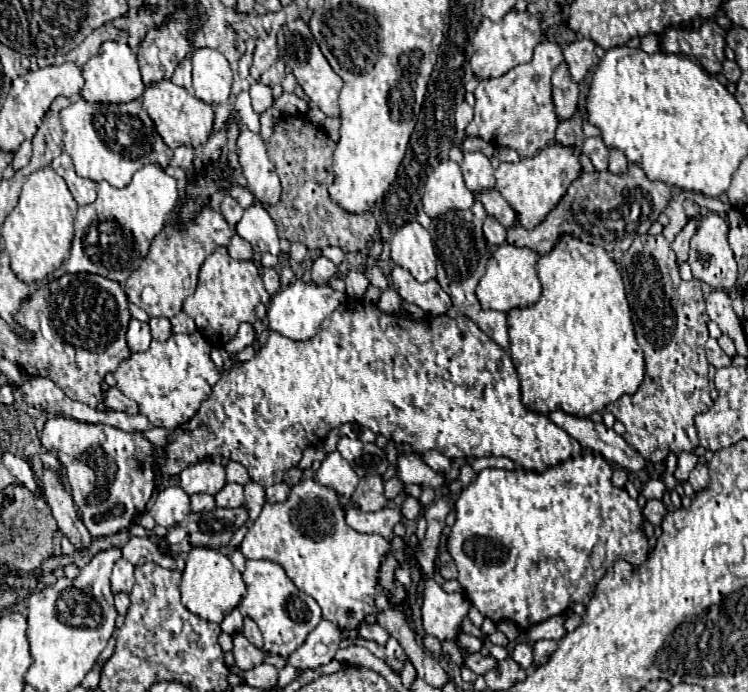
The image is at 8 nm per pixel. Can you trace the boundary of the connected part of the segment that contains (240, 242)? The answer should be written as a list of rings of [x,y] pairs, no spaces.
[[[238,235],[232,237],[232,241],[230,241],[230,245],[228,245],[228,253],[230,253],[234,259],[252,259],[252,255],[254,255],[252,245],[250,245],[246,239],[238,237]]]

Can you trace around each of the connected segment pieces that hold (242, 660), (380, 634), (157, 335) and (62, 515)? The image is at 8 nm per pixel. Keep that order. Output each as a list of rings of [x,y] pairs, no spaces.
[[[242,633],[234,635],[234,659],[236,659],[236,665],[246,671],[246,669],[252,669],[254,665],[260,665],[260,663],[270,663],[278,669],[282,669],[286,665],[286,659],[284,657],[270,657],[268,653],[264,653],[264,649],[258,649],[254,647],[250,641],[246,641],[246,637]]]
[[[360,623],[358,633],[360,633],[360,637],[376,641],[378,645],[384,645],[388,641],[388,637],[390,637],[378,623]]]
[[[152,317],[150,329],[152,329],[152,337],[156,341],[166,341],[172,335],[172,325],[170,325],[170,319],[166,319],[166,317]]]
[[[44,469],[42,475],[38,477],[38,483],[46,491],[46,501],[48,501],[50,509],[58,521],[62,535],[66,535],[70,539],[70,543],[74,545],[76,551],[88,549],[92,543],[92,535],[88,533],[84,523],[80,521],[76,507],[74,507],[74,501],[70,497],[70,493],[62,487],[60,477],[52,469]]]

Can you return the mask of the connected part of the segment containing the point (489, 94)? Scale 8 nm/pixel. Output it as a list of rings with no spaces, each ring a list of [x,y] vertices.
[[[542,41],[534,49],[534,59],[530,63],[516,65],[502,77],[490,77],[486,81],[480,81],[474,91],[474,119],[466,125],[464,139],[480,137],[494,147],[510,147],[520,157],[534,157],[540,149],[550,145],[558,127],[558,117],[552,103],[550,77],[562,61],[564,57],[560,45]]]

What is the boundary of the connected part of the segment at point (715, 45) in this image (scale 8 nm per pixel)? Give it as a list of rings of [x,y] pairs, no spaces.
[[[704,21],[700,29],[668,29],[660,37],[660,47],[664,53],[696,57],[710,75],[716,75],[726,59],[726,31],[716,21]]]

